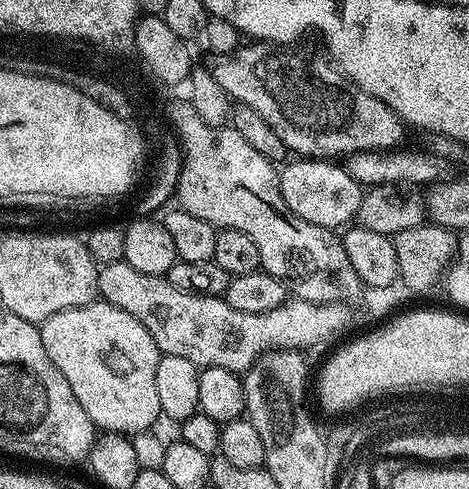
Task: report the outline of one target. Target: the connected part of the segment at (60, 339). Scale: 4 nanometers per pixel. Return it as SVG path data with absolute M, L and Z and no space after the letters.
M97 299L91 305L50 315L39 331L50 363L66 375L70 391L74 391L97 430L135 435L149 432L155 426L152 424L161 420L154 374L162 354L150 339L150 331L134 315L126 315L126 311Z

